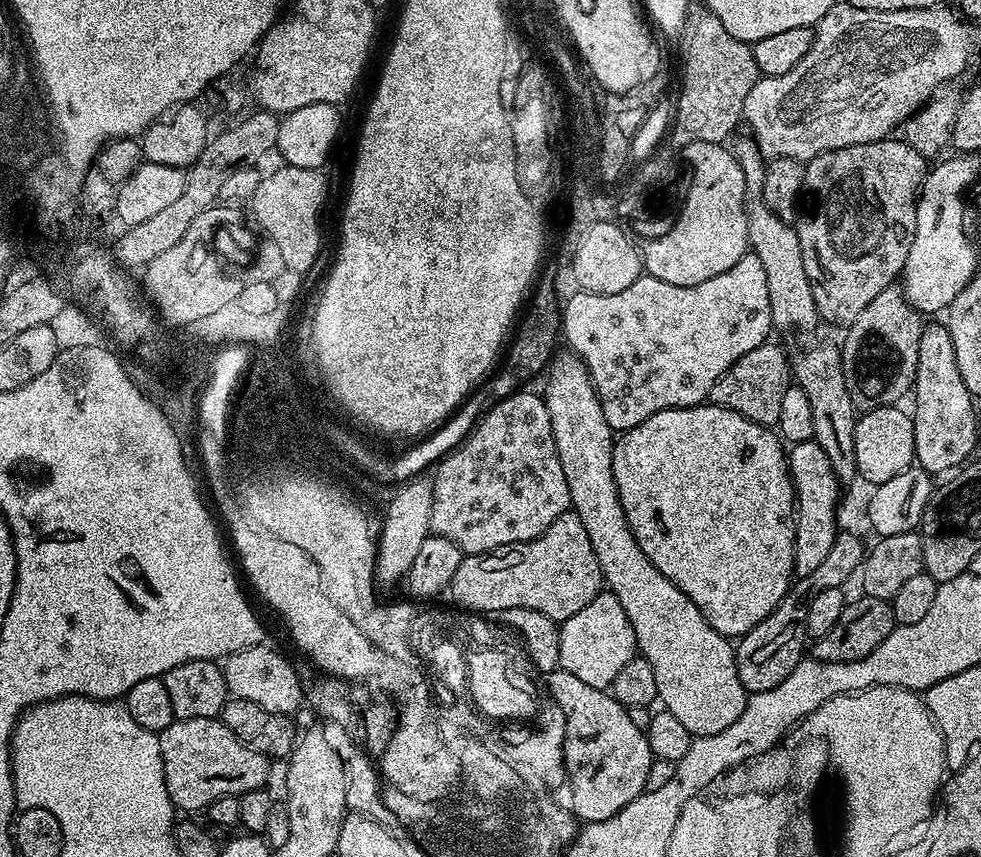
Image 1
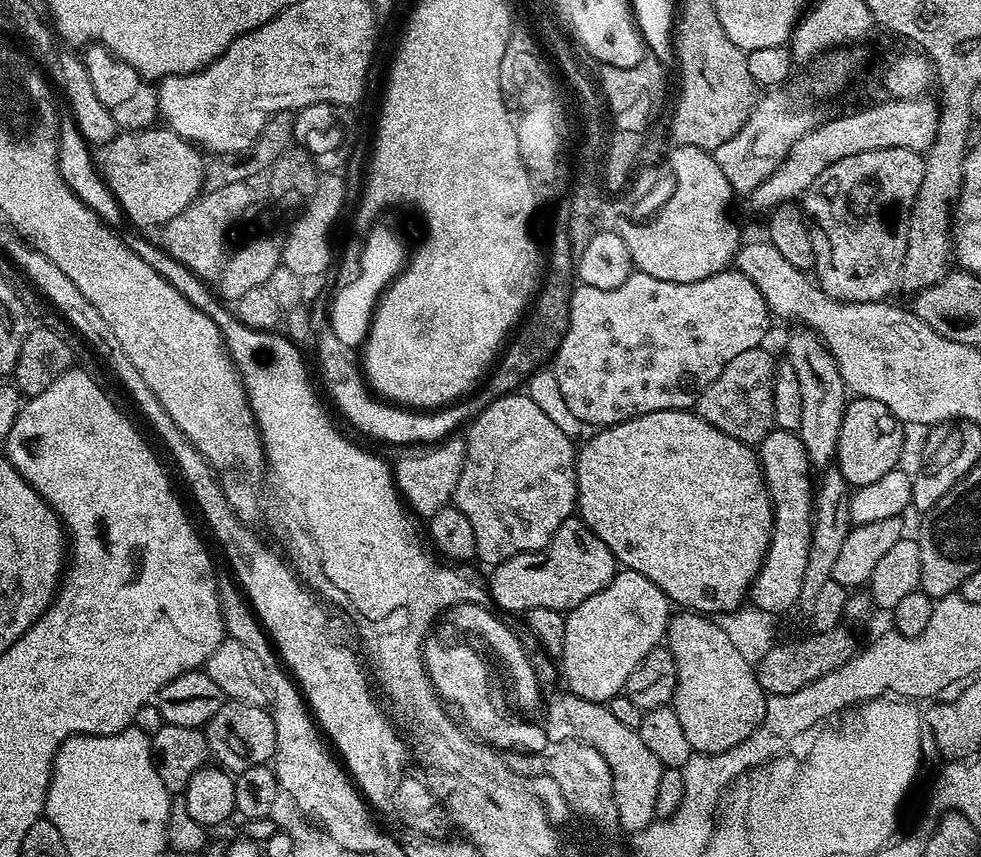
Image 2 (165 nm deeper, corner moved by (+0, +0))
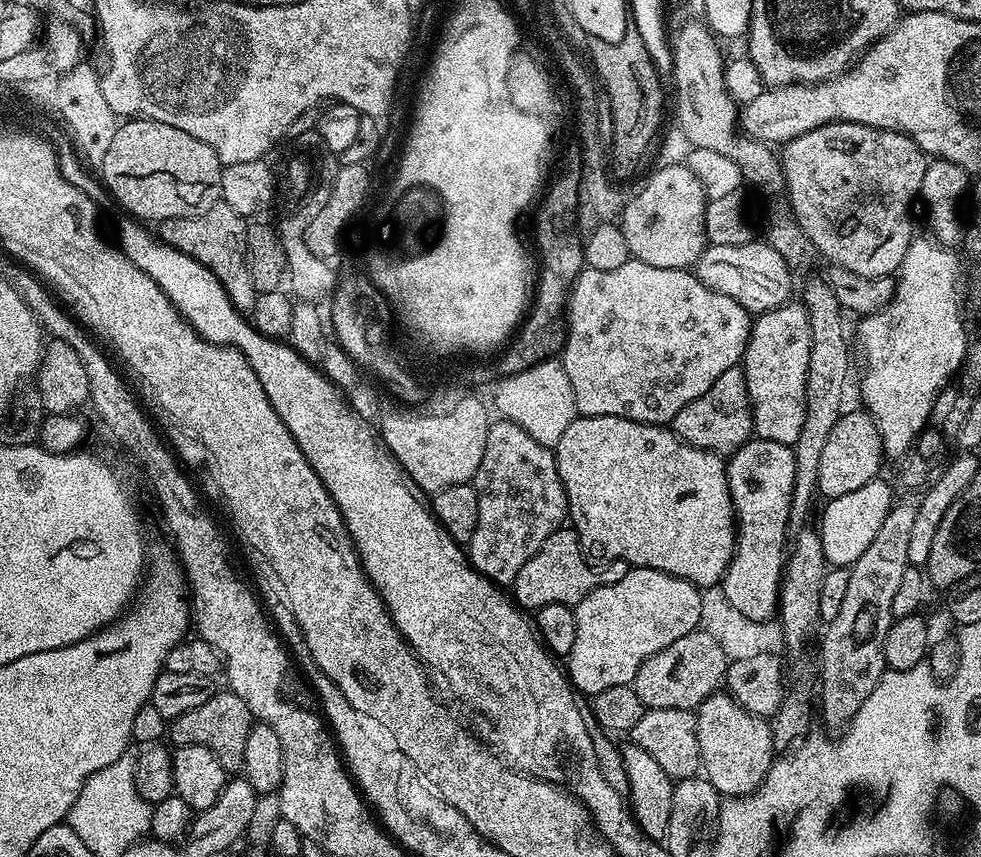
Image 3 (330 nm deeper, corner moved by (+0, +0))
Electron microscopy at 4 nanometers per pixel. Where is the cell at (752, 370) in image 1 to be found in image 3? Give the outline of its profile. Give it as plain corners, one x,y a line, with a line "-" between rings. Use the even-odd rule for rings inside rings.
737,366
726,370
702,398
694,398
690,406
682,406
674,414
670,425
673,432
690,446
717,454
737,452
748,440
753,439
752,403
746,390
746,374
743,367
-
725,452
725,453
724,453

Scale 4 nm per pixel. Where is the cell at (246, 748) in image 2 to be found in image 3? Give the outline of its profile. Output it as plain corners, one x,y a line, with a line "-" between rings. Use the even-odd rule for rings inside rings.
218,690
213,696
206,702
202,702
202,706
197,706
194,710
189,710
187,714
182,714
178,718
174,718
167,725
166,728
166,736
170,741
173,740
173,745
179,746
182,744
193,744
194,746
206,746
206,750
210,750
210,754
214,754
214,758
218,758
218,762
222,762
222,766
224,767
225,772
229,774
236,774
243,769
244,759
246,758
246,737
250,735
250,730
252,729
254,723
254,718
250,714
250,706
246,706
246,702
242,702
242,698
238,698
238,694
234,694
230,690

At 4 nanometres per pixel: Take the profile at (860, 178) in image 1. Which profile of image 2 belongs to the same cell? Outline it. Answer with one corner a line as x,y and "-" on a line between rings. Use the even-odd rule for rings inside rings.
891,148
850,154
850,158
826,166
826,170
814,178
802,197
802,211
814,242
814,280
827,296
843,304
861,304
891,297
888,295
900,284
902,262
906,258
908,214
918,194
918,186
922,186
923,173
924,157
921,153

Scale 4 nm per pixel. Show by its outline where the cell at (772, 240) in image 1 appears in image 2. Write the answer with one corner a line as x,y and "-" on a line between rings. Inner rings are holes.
804,326
797,329
797,332
788,336
786,362
798,377
798,387
802,394
802,422
798,435
802,446
806,446
806,458
812,463
813,469
823,470
834,464
838,434
842,430
846,407
846,389
832,351
820,341
815,332

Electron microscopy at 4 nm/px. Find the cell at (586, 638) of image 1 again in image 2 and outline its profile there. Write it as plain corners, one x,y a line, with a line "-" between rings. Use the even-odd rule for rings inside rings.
624,568
598,594
590,594
586,602
572,609
565,615
566,646
562,646
562,654
558,664
564,667
564,680
568,683
567,691
571,695
589,700
595,704
604,704
610,698
621,695
626,686
626,678
634,671
634,666
650,654
650,650
661,647
668,635
668,621
674,615
674,605
668,596
650,578
642,578
634,570

